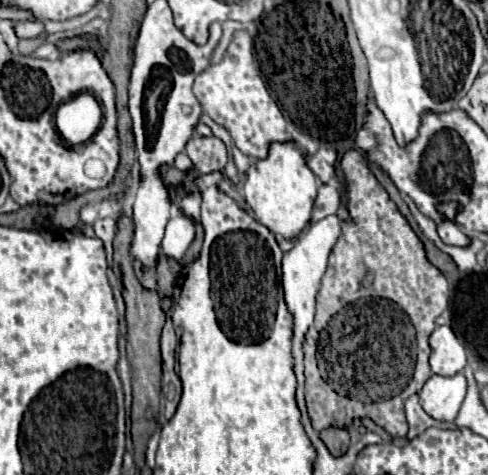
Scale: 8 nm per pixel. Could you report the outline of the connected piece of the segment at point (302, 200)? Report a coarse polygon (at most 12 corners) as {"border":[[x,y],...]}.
{"border":[[299,140],[271,142],[245,172],[257,222],[303,232],[317,178]]}

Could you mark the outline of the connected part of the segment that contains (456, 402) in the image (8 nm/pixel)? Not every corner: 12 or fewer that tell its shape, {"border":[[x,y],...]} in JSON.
{"border":[[433,374],[419,390],[431,418],[453,422],[467,380]]}

